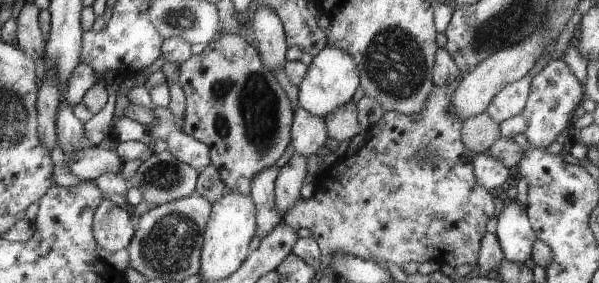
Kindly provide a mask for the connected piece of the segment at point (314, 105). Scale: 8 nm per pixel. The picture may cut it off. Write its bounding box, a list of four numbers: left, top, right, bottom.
[297,46,360,119]

